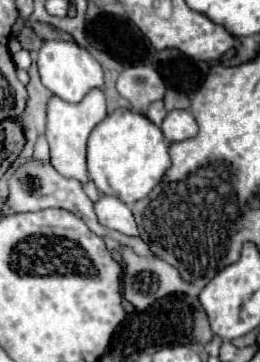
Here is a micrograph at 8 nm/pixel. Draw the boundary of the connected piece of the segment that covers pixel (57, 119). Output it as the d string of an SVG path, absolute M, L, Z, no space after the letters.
M91 89L83 97L83 101L79 101L79 103L67 103L67 101L59 99L57 95L49 97L45 137L47 137L49 149L51 149L51 163L61 175L73 177L81 183L85 183L89 179L87 165L85 165L85 145L87 145L89 133L95 129L95 125L105 115L107 115L107 111L105 111L105 93L103 93L103 89Z

